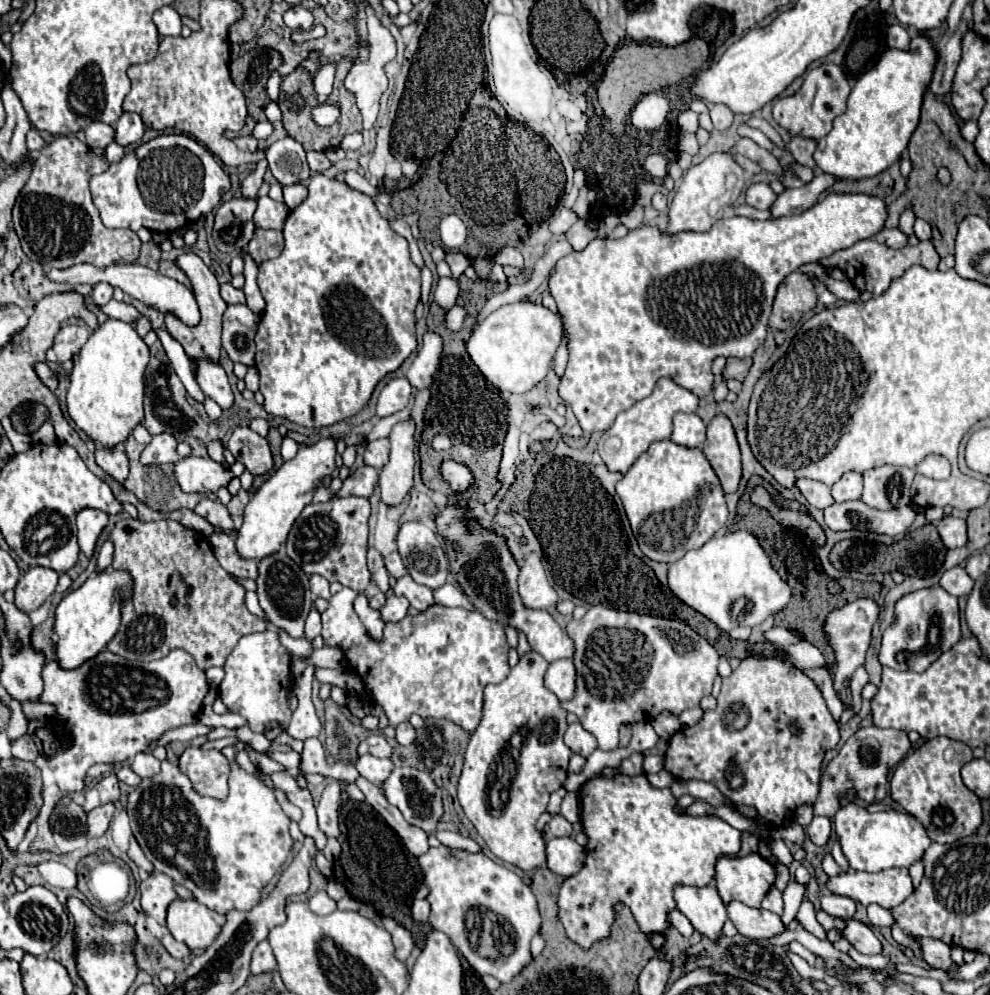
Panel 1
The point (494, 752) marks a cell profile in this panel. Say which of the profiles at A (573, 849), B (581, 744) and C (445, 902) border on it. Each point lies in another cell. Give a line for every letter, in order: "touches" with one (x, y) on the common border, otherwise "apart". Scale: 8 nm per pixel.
A: touches (545, 851)
B: touches (564, 740)
C: touches (500, 862)

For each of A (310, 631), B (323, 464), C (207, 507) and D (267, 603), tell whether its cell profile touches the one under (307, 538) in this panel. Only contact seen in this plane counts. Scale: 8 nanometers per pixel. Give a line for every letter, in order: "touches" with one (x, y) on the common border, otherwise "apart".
A: apart
B: touches (294, 521)
C: apart
D: touches (294, 562)

